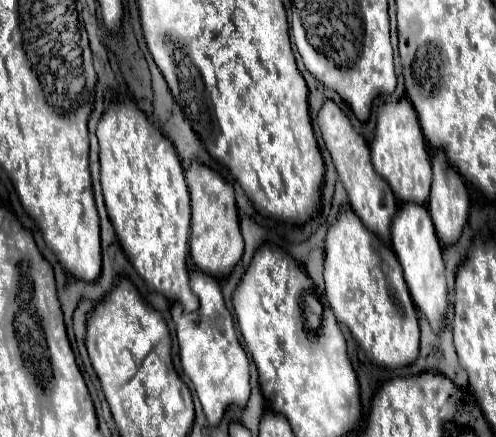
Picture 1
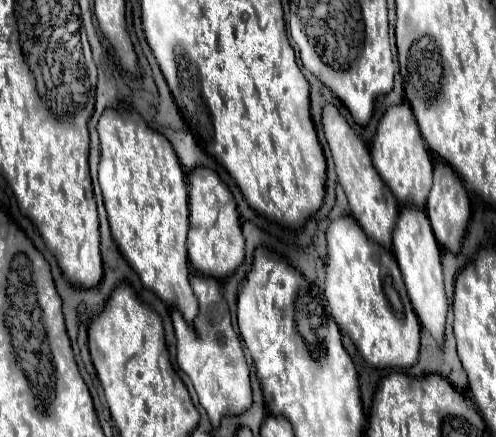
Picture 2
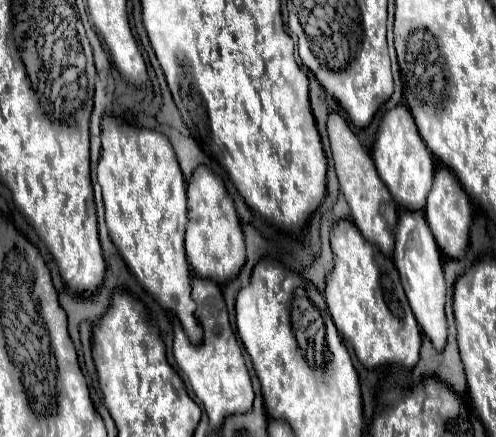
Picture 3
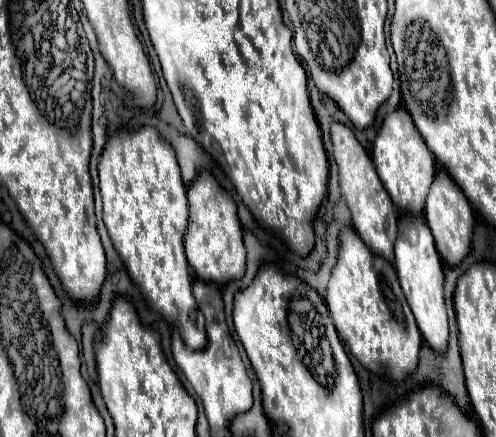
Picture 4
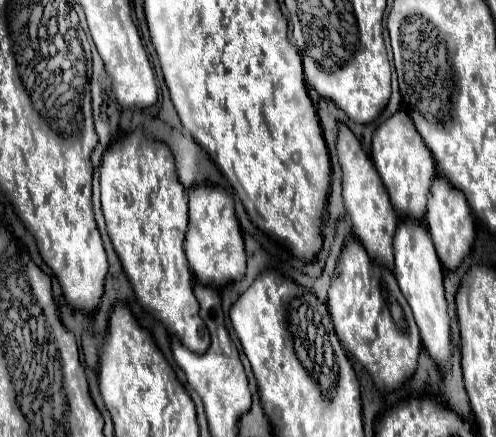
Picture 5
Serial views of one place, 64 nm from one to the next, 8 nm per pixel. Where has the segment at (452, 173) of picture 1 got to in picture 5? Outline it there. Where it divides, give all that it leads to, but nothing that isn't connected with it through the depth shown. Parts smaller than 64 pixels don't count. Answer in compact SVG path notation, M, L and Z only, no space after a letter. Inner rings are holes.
M438 176L432 184L426 222L428 222L428 232L432 236L432 242L436 246L442 266L446 270L456 270L462 264L462 260L468 256L468 252L472 250L472 244L476 238L476 224L474 224L474 216L468 208L468 202L464 200L464 194L456 192L456 188L452 188L448 184L448 180L444 180L442 176Z

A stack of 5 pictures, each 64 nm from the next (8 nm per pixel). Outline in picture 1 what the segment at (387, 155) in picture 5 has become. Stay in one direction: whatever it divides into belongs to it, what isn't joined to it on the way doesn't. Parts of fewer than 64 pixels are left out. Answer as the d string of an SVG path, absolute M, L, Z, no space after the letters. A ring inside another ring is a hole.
M402 98L394 104L382 104L378 110L378 124L374 138L370 142L372 164L376 172L390 184L394 196L402 202L426 204L430 194L432 170L430 170L430 154L426 150L424 136L420 132L420 124L416 120L416 112L412 104Z

